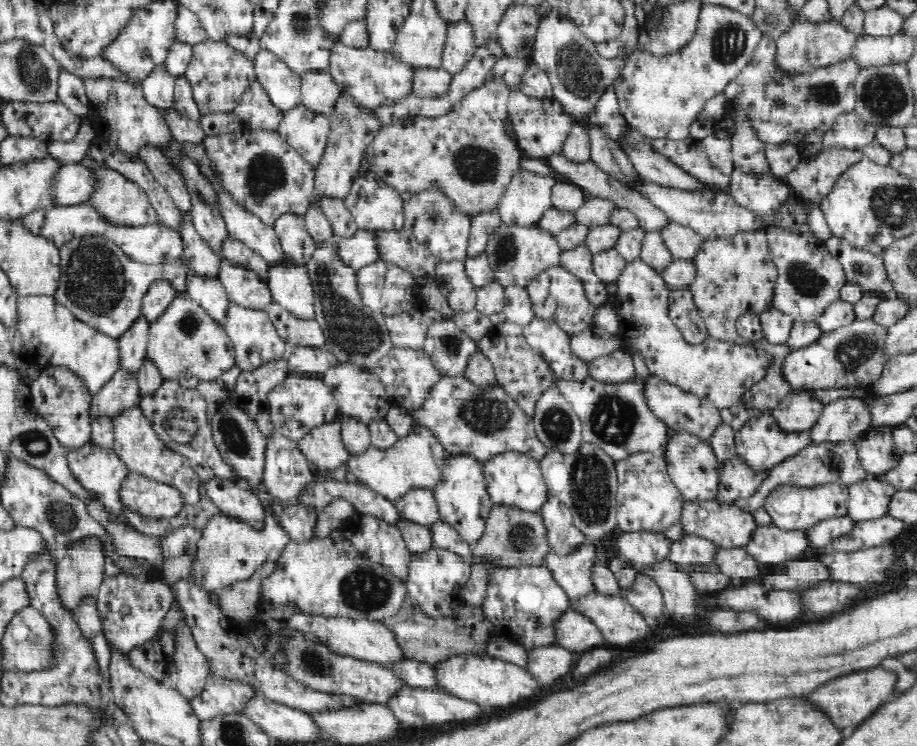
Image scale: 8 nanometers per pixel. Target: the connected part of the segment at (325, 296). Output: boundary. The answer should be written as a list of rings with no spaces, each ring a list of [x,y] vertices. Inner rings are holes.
[[[334,238],[332,241],[316,244],[317,250],[306,265],[315,298],[315,320],[322,327],[324,347],[340,364],[352,364],[373,371],[380,359],[394,346],[385,323],[386,318],[362,305],[356,286],[356,272],[342,265],[338,259],[338,241],[338,238]]]

